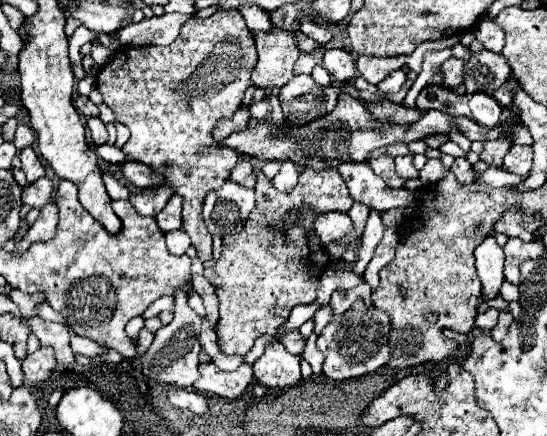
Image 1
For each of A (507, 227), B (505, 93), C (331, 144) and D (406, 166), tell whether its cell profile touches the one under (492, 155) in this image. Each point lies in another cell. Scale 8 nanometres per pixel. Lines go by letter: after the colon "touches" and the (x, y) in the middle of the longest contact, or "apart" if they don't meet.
A: apart
B: apart
C: touches (502, 135)
D: apart

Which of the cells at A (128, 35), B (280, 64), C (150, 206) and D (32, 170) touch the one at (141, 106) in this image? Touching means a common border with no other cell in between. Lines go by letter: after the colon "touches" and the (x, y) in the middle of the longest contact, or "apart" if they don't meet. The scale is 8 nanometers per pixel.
A: touches (159, 44)
B: touches (257, 57)
C: touches (170, 186)
D: apart

